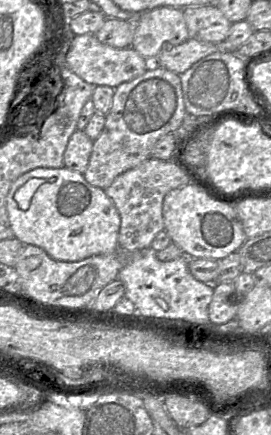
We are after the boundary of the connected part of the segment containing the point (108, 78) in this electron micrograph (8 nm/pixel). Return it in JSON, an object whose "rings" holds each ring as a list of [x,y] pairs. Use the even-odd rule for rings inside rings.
{"rings":[[[92,33],[74,37],[66,53],[65,62],[68,68],[85,82],[114,89],[123,82],[141,76],[151,66],[151,60],[144,58],[132,47],[115,48],[103,44]]]}

